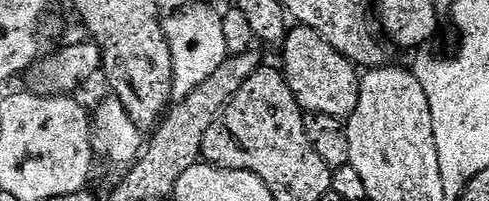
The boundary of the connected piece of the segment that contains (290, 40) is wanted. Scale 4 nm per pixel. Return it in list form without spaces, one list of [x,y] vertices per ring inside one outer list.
[[[295,24],[286,34],[280,46],[282,62],[280,68],[286,76],[288,87],[292,87],[292,95],[296,95],[296,103],[303,114],[319,113],[332,115],[345,122],[356,111],[356,103],[360,103],[359,70],[347,57],[340,55],[328,39],[324,39],[312,27]]]

